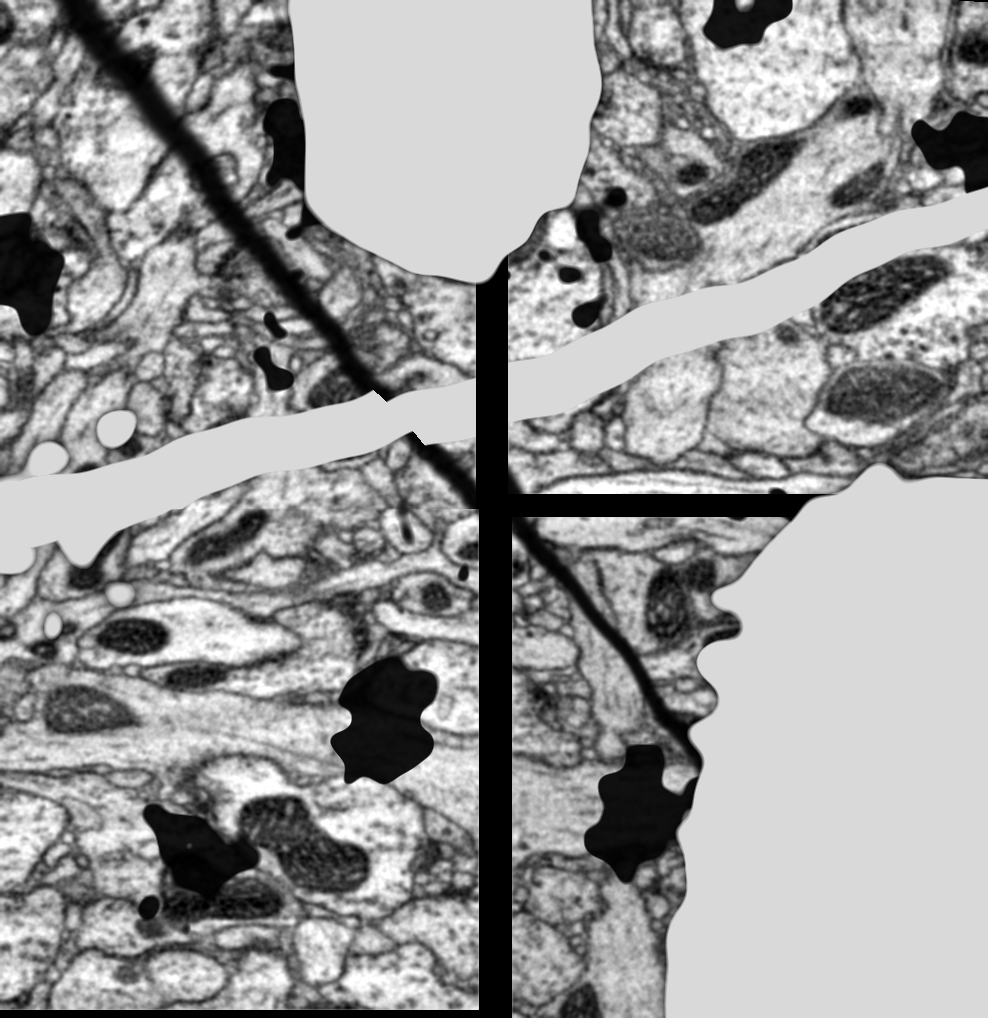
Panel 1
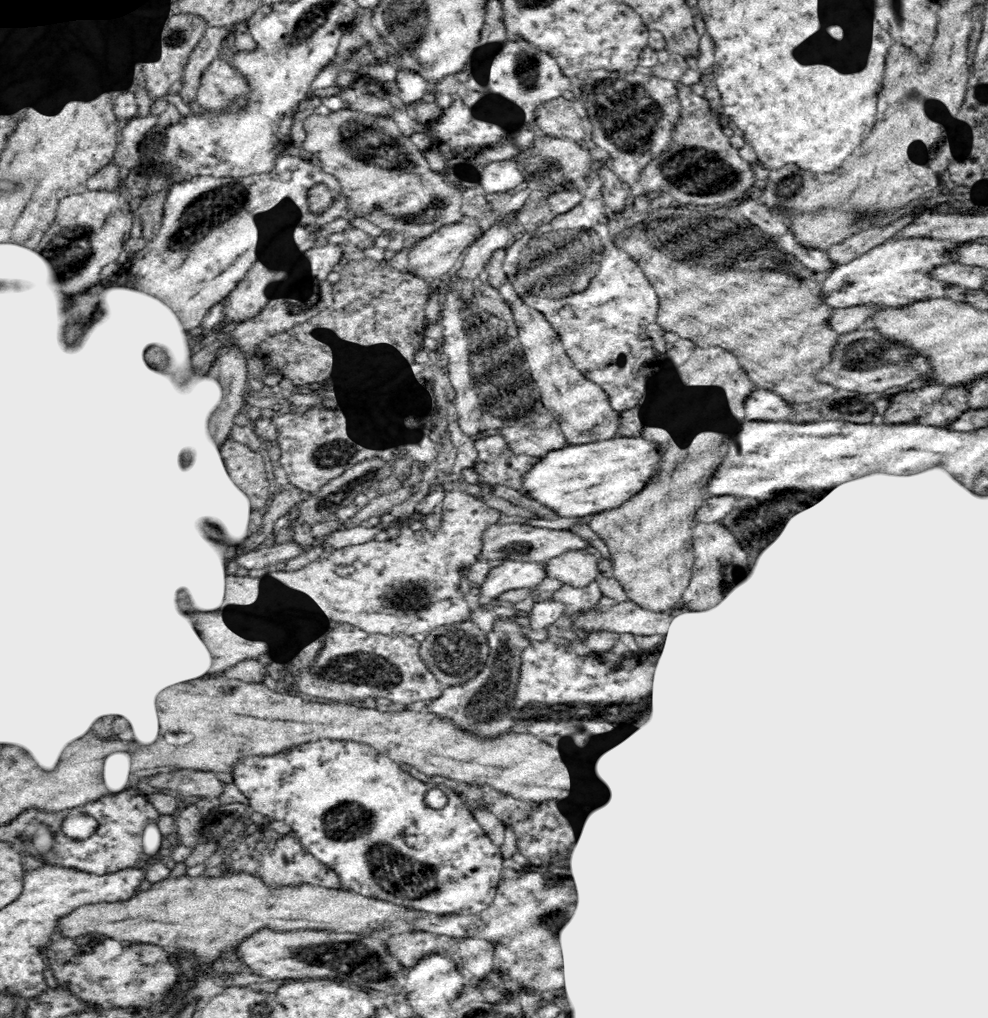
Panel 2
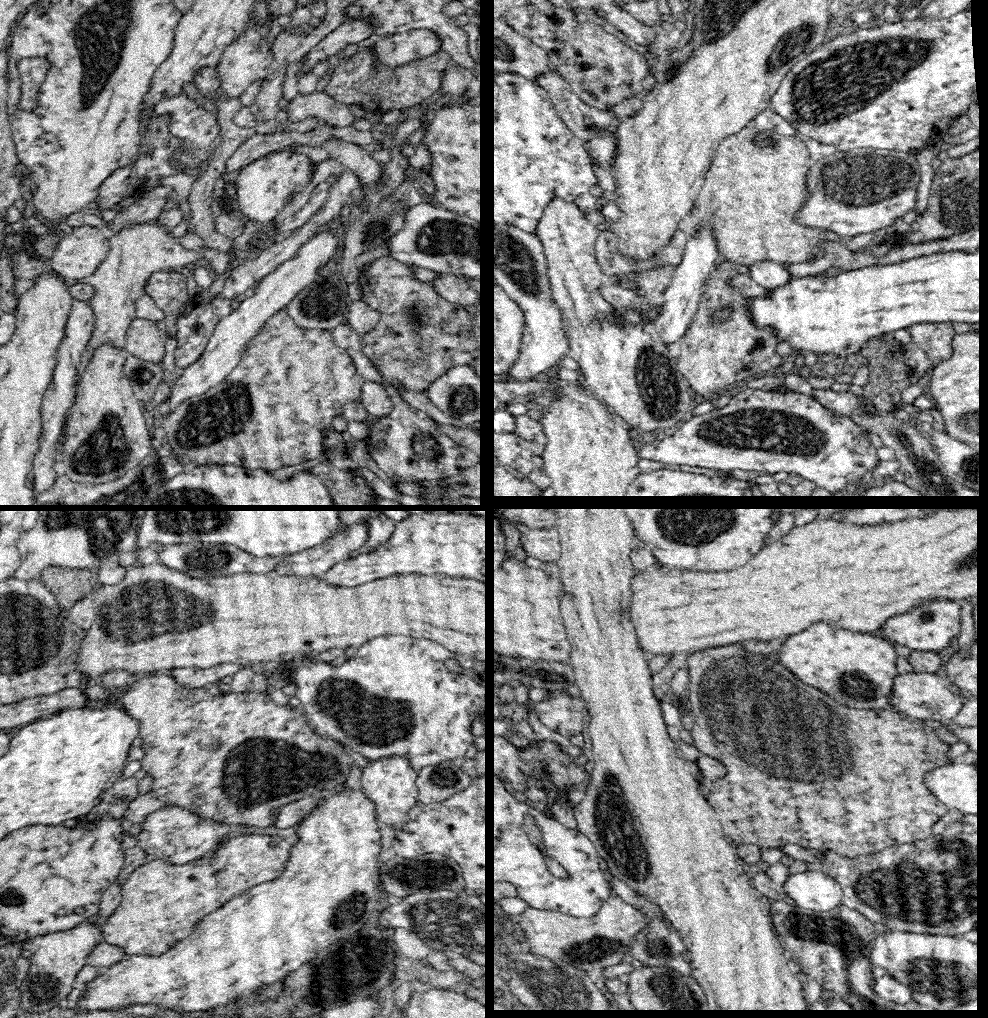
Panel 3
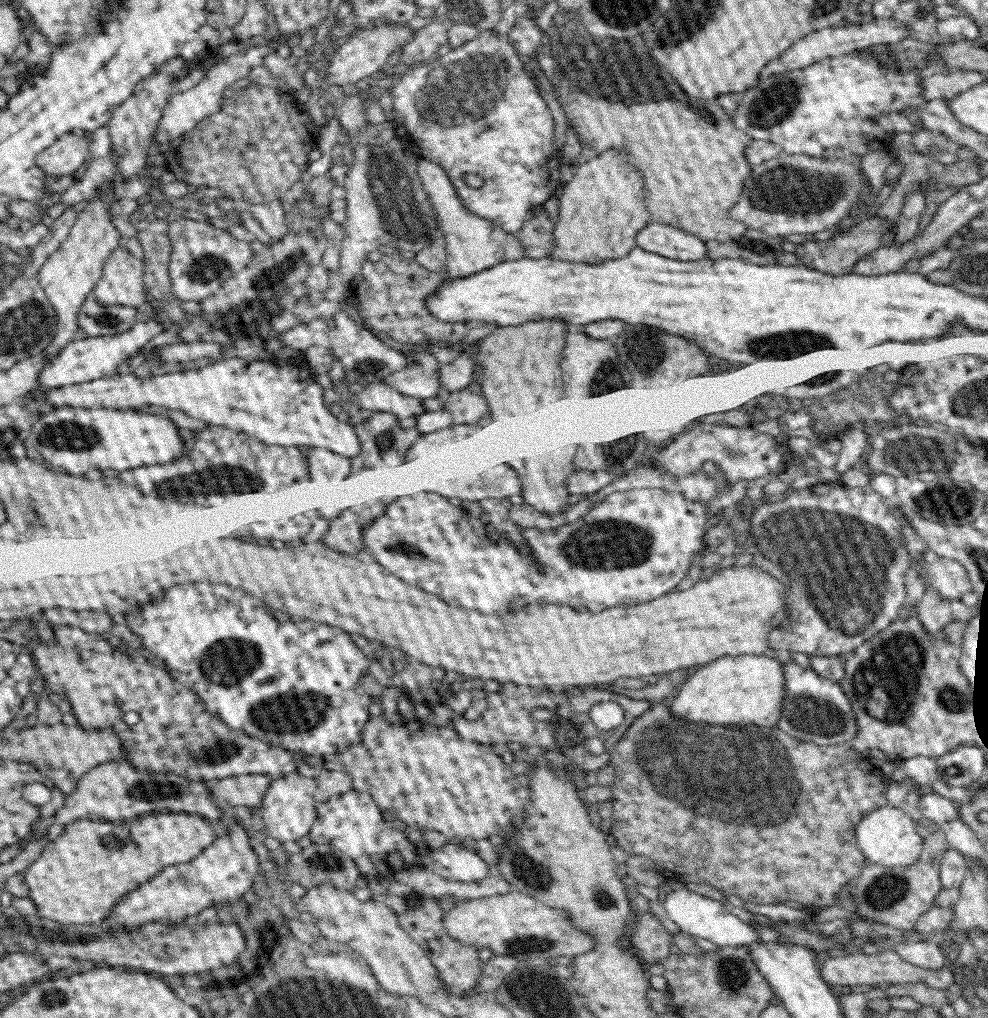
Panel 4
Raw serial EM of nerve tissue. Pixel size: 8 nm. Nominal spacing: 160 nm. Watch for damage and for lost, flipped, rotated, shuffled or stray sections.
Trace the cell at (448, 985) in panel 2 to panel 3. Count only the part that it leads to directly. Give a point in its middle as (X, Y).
(260, 937)

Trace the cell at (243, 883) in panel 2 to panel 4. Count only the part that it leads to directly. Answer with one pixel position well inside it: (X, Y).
(64, 754)

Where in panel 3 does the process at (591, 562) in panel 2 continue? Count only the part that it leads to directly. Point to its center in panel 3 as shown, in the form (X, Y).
(433, 237)

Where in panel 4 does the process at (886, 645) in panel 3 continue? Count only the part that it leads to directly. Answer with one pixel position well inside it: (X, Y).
(733, 690)

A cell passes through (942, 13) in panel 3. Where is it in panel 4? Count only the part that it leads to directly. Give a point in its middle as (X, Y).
(830, 42)

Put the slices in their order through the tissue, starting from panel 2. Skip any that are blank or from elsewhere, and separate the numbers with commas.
2, 4, 1, 3

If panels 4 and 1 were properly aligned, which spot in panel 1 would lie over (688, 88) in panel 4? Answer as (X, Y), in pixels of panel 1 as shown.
(729, 248)

